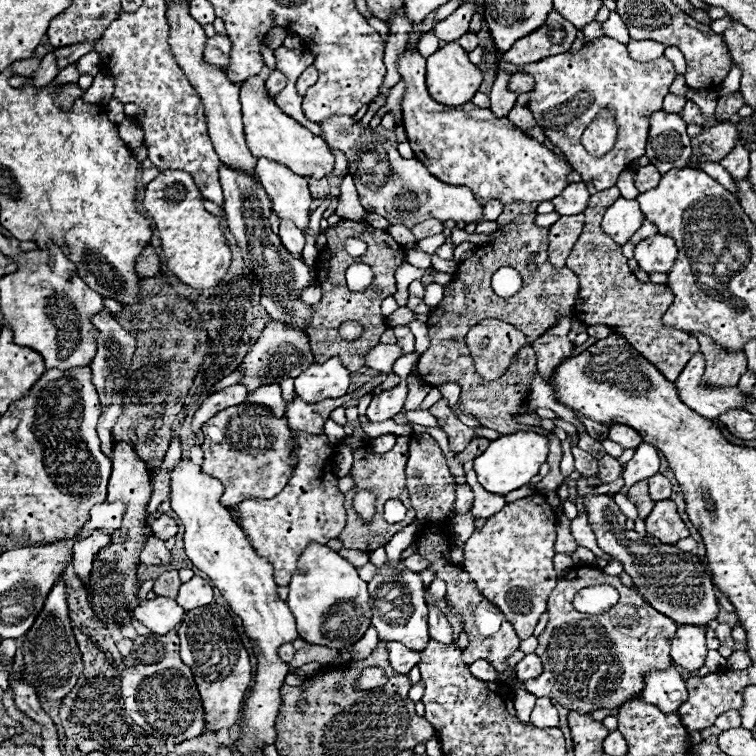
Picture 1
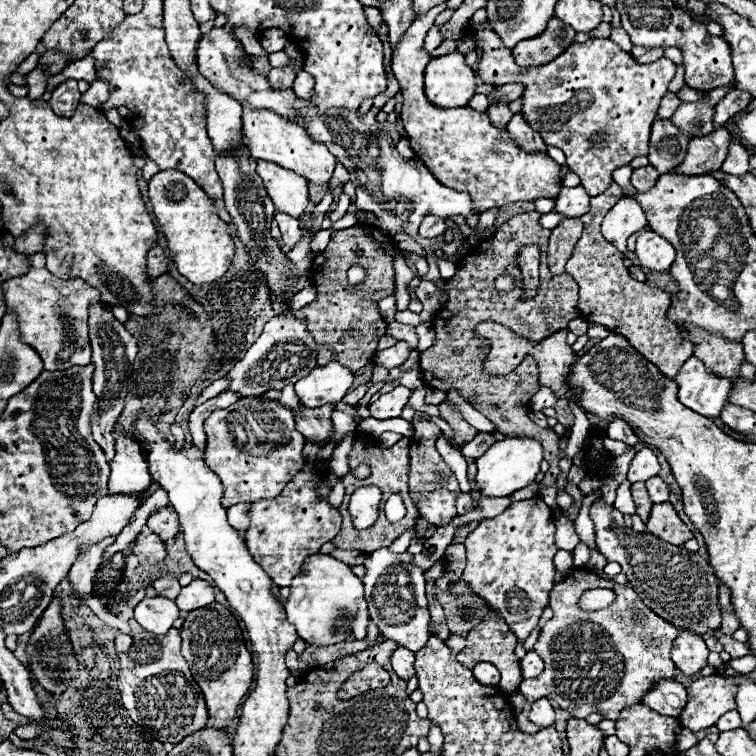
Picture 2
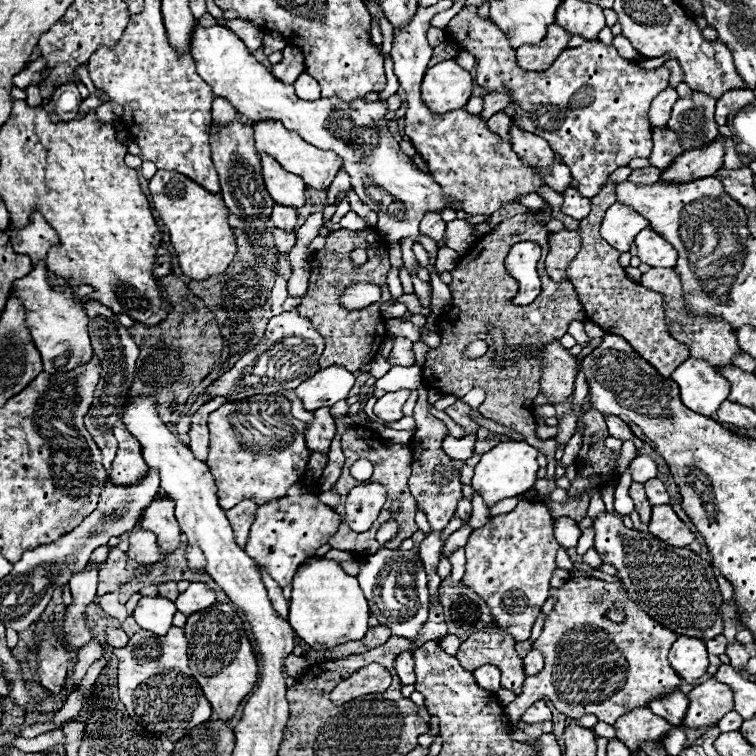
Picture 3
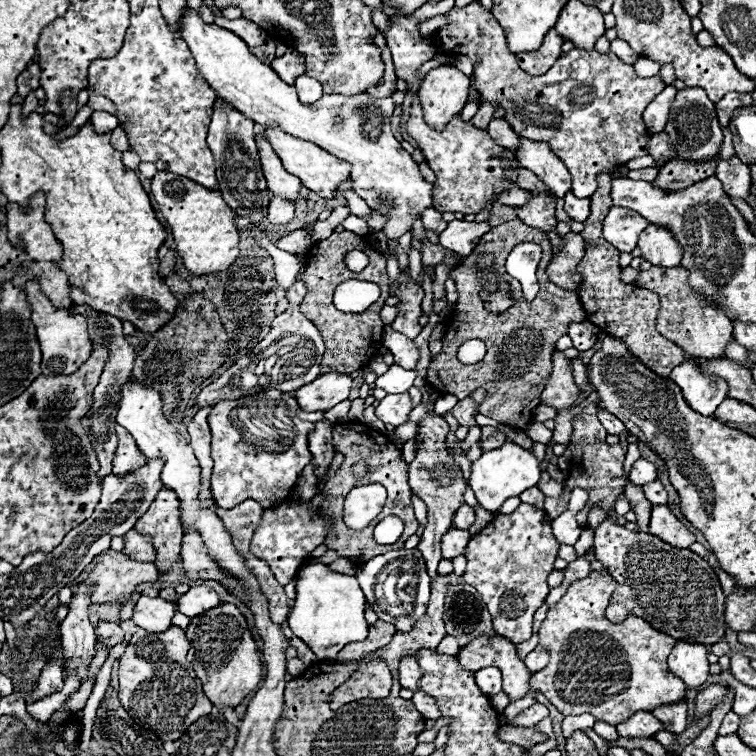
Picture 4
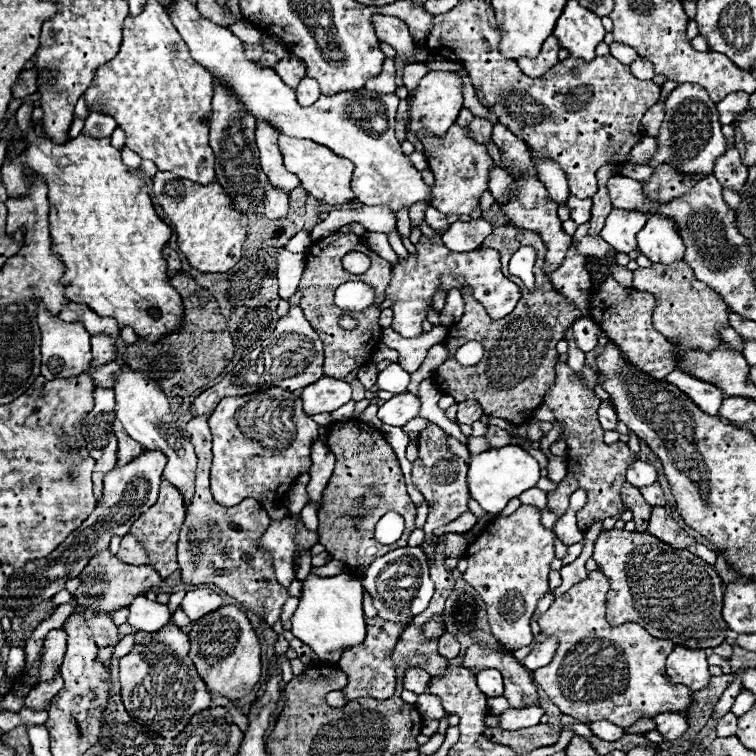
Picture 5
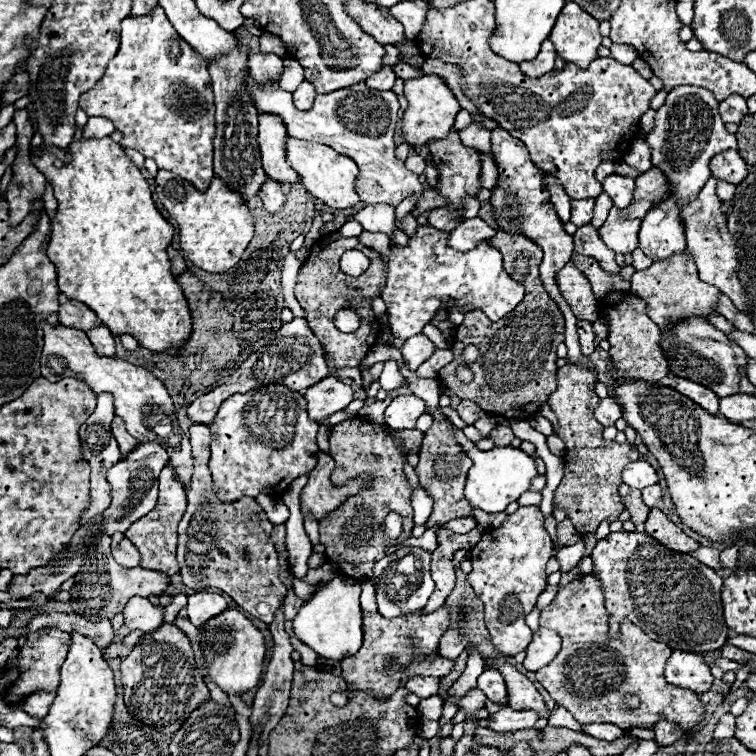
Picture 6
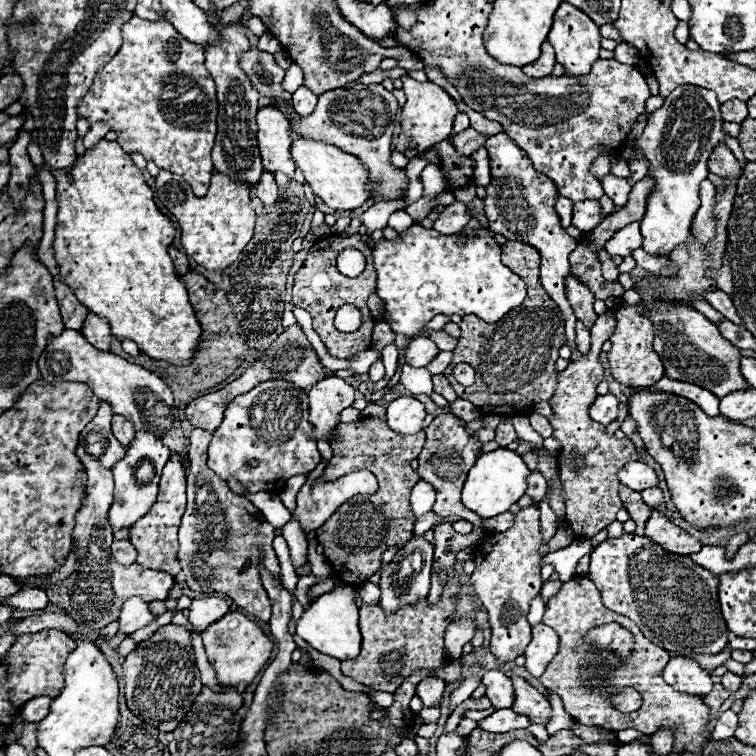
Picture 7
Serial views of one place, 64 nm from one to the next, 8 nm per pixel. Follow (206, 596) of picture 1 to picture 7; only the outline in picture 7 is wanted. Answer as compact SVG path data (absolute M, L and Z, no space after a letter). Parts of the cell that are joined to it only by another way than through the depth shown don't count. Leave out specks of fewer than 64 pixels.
M208 596L208 598L194 598L190 604L190 622L192 626L202 632L210 622L216 622L228 612L228 604L222 598Z

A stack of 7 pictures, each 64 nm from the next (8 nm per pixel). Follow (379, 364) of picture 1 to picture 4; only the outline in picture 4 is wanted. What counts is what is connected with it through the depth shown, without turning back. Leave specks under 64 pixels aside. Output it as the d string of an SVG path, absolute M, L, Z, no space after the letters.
M385 326L382 341L392 353L398 366L402 366L406 370L416 368L416 362L418 362L420 354L418 354L418 350L414 346L414 340L408 340L406 336L392 330L390 326Z

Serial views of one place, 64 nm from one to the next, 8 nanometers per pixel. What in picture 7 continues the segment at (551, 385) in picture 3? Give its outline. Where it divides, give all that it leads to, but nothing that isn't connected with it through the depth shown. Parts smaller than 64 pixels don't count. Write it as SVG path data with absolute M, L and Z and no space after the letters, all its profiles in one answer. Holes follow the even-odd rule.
M608 310L598 316L590 332L592 332L592 346L590 352L584 354L580 360L568 364L566 370L558 372L558 386L554 396L550 398L550 406L554 416L550 420L554 428L554 438L562 444L558 454L560 466L560 484L562 484L562 498L566 504L566 522L574 530L576 536L584 536L586 540L598 534L602 528L616 520L616 512L622 508L622 500L618 498L618 470L632 460L638 460L636 446L632 440L616 440L614 436L606 434L604 425L594 422L588 416L590 406L598 398L596 386L602 380L602 366L598 362L602 344L614 332L614 314ZM588 368L588 374L586 374ZM584 460L584 466L578 468L576 464Z

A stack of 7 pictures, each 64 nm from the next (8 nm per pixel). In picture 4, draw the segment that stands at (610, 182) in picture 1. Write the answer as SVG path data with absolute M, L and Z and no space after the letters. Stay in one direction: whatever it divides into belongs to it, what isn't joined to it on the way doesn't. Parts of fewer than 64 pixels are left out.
M472 2L460 10L452 10L448 24L444 28L438 28L434 36L438 52L470 56L470 60L474 62L474 88L480 92L482 100L496 102L506 110L504 118L510 122L516 134L548 142L554 154L558 154L558 158L562 158L562 162L570 170L572 192L578 194L578 198L590 198L596 192L598 174L612 172L632 158L648 156L650 134L644 126L642 112L654 100L654 96L658 96L666 88L666 82L662 82L658 74L650 78L640 78L632 64L624 64L612 52L600 54L596 50L572 48L570 52L562 54L546 74L530 76L518 68L516 56L506 46L502 26L488 10L480 6L480 2Z

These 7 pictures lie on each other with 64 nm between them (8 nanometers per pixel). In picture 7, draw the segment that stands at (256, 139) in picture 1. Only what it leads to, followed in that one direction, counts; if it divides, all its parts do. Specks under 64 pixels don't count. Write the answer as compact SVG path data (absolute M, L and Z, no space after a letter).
M294 140L290 146L290 156L292 156L292 162L304 172L304 178L310 184L312 192L318 198L322 198L322 202L328 208L354 210L370 198L364 190L364 184L368 182L366 168L352 154L346 154L330 144L316 142L316 140Z

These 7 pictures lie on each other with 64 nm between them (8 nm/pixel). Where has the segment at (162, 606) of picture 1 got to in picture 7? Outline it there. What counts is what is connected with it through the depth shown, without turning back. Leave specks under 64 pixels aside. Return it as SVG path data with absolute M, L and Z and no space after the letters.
M132 596L130 600L126 600L120 610L120 630L126 634L140 630L154 620L156 620L156 616L150 612L148 602L144 602L138 596Z

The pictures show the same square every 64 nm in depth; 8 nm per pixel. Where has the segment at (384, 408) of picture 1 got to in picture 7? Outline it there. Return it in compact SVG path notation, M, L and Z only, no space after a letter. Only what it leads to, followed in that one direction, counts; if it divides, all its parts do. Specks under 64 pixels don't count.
M400 396L392 400L386 408L388 426L400 434L416 434L422 430L422 420L426 416L426 408L414 396Z

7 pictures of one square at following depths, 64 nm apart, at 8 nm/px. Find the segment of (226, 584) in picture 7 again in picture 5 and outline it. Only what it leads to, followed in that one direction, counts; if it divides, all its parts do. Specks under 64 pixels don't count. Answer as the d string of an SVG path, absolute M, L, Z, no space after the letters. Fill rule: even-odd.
M194 416L186 426L190 440L194 444L198 456L196 468L196 494L192 498L192 506L186 514L180 540L178 540L178 564L182 572L182 580L186 584L202 584L212 582L220 586L228 596L242 602L248 610L262 616L268 624L276 624L282 614L282 606L288 598L284 586L274 578L274 568L270 562L270 554L260 552L256 546L258 534L266 530L270 518L258 500L242 500L238 506L224 508L218 506L210 492L210 466L212 466L212 435L206 416ZM206 522L214 522L212 536L208 534Z

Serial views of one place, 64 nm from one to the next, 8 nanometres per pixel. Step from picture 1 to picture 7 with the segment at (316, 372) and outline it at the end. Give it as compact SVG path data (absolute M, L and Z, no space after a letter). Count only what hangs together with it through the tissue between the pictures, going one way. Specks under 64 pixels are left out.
M328 376L308 390L310 422L318 434L330 434L338 426L338 414L354 402L354 388L342 378Z

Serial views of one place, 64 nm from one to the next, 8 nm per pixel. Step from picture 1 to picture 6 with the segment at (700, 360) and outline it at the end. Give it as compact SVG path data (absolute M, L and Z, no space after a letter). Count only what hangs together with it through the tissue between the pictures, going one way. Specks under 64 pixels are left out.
M672 374L664 376L660 380L660 384L662 386L670 386L670 388L678 390L680 394L688 396L690 400L700 404L708 414L718 414L718 400L720 398L710 388L706 388L702 384L696 384L696 382L690 382L686 378L680 378L680 376L672 376Z

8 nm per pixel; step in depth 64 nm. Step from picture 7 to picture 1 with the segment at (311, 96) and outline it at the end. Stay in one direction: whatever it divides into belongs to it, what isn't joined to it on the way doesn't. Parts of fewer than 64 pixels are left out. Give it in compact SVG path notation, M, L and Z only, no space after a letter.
M308 66L302 74L300 74L300 78L298 78L298 82L296 82L296 90L298 90L298 94L306 94L306 90L314 84L318 80L318 70L314 68L314 66Z

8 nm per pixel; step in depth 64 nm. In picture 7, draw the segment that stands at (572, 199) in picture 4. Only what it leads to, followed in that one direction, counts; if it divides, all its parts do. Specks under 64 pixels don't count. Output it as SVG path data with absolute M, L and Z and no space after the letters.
M584 200L584 202L574 202L574 214L572 214L572 224L586 232L586 230L594 230L600 222L600 210L598 210L598 202L592 200Z

